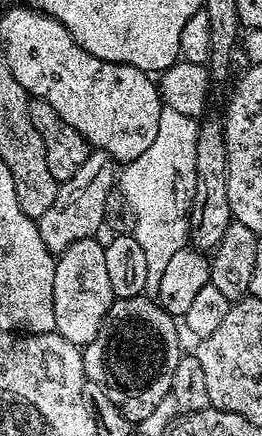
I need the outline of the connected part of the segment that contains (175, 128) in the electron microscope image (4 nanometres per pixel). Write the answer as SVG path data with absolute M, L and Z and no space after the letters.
M163 108L160 128L152 147L136 159L125 162L120 169L120 190L131 204L135 215L133 237L144 250L148 262L147 290L157 290L160 275L168 267L176 251L187 248L190 235L190 204L196 187L196 139L198 131L195 118L180 115L180 111Z

